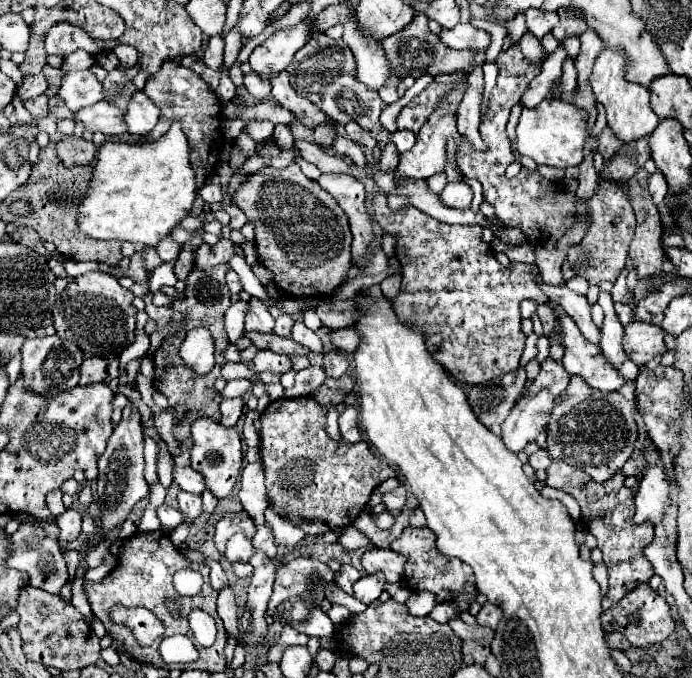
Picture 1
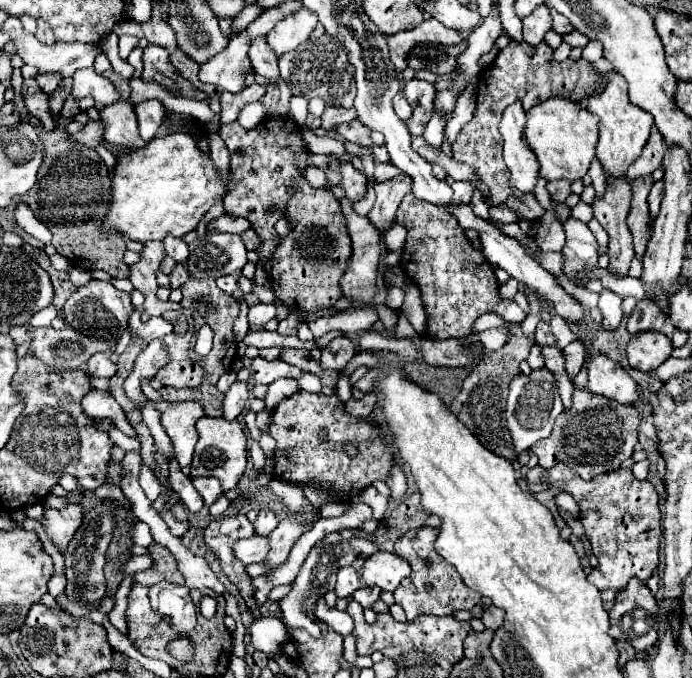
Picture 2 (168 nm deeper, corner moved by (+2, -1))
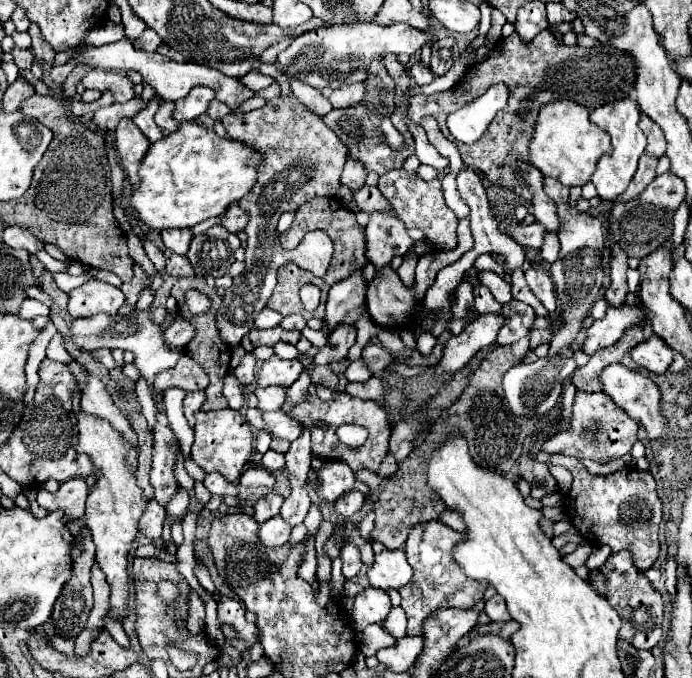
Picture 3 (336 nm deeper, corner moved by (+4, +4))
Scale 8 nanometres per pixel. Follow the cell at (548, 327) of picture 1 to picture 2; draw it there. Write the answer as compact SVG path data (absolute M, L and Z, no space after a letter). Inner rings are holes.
M539 321L537 331L535 331L535 339L537 339L537 345L555 345L555 337L549 329L549 323Z

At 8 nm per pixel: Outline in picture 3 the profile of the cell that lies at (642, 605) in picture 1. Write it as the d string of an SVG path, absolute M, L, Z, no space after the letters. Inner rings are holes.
M623 550L617 554L611 554L607 562L597 568L607 580L607 600L611 606L619 612L623 620L623 628L619 630L619 638L633 644L637 650L653 650L657 642L661 640L661 628L663 628L663 598L661 594L651 586L649 578L633 564L631 552Z

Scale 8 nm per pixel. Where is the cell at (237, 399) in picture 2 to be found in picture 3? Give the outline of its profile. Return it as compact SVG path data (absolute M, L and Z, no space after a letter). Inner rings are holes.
M247 352L241 358L239 366L233 370L233 374L239 378L241 384L247 384L249 386L249 384L255 382L255 368L257 368L257 358L253 356L253 352Z

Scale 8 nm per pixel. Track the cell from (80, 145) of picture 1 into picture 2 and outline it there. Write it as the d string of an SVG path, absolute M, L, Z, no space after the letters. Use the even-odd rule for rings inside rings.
M89 121L83 131L75 133L75 135L71 135L71 137L73 137L73 141L77 141L77 143L89 145L89 147L97 147L97 145L103 141L103 125Z

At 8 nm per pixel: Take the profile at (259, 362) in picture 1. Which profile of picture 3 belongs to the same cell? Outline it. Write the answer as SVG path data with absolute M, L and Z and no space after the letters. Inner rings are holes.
M273 356L271 360L263 362L259 374L257 374L257 384L259 386L291 386L299 374L303 372L301 360L283 360Z

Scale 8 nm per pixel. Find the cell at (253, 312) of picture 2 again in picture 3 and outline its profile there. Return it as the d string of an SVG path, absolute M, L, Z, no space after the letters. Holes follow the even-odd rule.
M263 308L259 312L259 316L255 318L255 326L257 328L275 328L279 322L281 322L281 314L275 312L275 310L269 310L269 308Z

